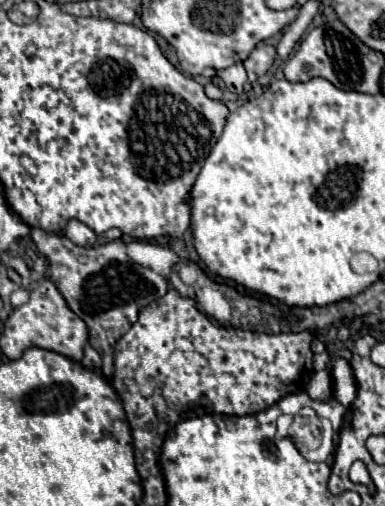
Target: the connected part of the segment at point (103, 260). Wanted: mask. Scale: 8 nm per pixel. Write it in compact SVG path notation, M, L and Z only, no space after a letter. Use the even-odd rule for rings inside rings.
M32 229L32 239L46 255L50 279L58 285L68 307L86 323L90 345L102 357L102 375L106 379L112 379L112 353L116 341L132 327L138 317L140 305L146 307L168 291L168 281L152 269L130 261L126 255L126 245L122 241L110 241L98 247L78 247L62 233L46 233L44 229Z

